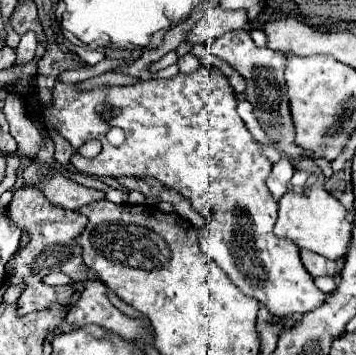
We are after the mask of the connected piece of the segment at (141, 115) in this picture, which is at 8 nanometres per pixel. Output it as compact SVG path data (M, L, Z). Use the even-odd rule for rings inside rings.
M199 67L191 75L175 75L169 79L151 79L143 85L129 87L97 87L91 91L77 91L77 85L55 83L53 105L41 109L41 119L45 125L55 127L75 151L89 139L101 141L103 149L95 159L85 159L79 153L71 155L71 165L85 173L97 177L155 177L167 187L177 189L181 195L189 197L193 207L211 217L209 227L203 231L203 249L205 253L227 273L227 277L245 293L247 297L257 299L267 307L273 317L291 319L301 317L307 311L317 309L327 299L321 293L313 279L301 269L301 257L297 245L289 239L281 239L273 233L277 219L277 203L269 197L265 189L265 177L269 175L271 161L263 157L259 143L247 131L243 119L237 115L237 101L229 81L213 67ZM121 127L125 131L125 145L113 147L107 141L107 129Z

